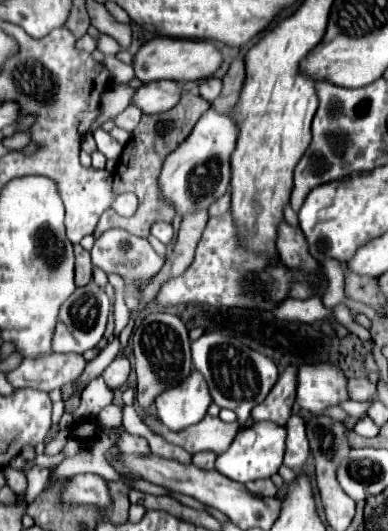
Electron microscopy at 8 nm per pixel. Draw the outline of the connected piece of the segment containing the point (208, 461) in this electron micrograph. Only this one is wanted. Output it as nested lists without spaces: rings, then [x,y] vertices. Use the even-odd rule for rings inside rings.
[[[197,452],[192,456],[192,462],[201,469],[214,470],[216,458],[215,452]]]

